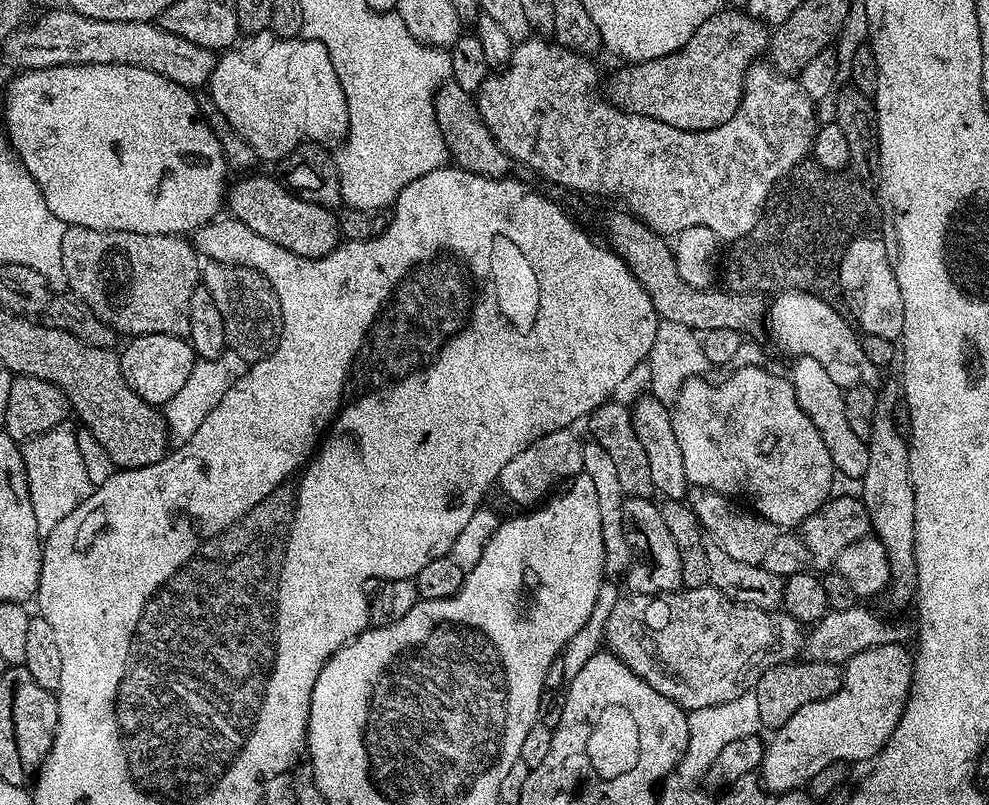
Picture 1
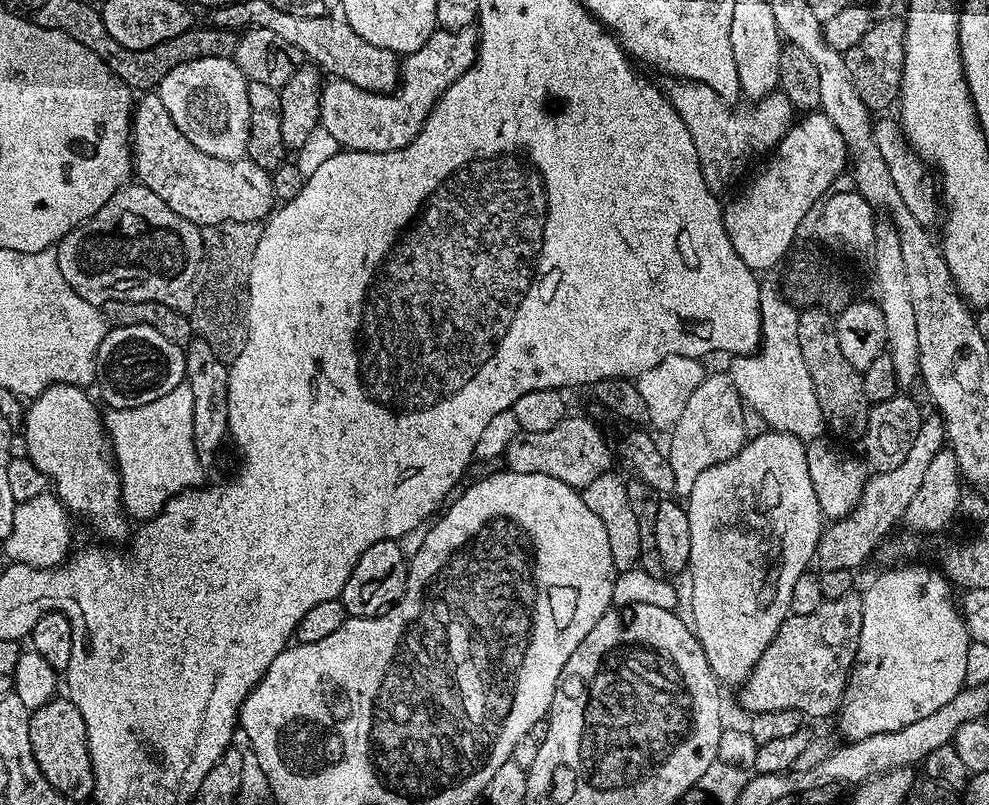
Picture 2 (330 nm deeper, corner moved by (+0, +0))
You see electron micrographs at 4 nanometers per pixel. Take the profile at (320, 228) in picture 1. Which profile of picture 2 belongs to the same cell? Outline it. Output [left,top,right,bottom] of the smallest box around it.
[130,94,277,226]

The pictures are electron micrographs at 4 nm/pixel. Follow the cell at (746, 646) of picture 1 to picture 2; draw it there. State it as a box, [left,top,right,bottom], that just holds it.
[739,590,863,716]

